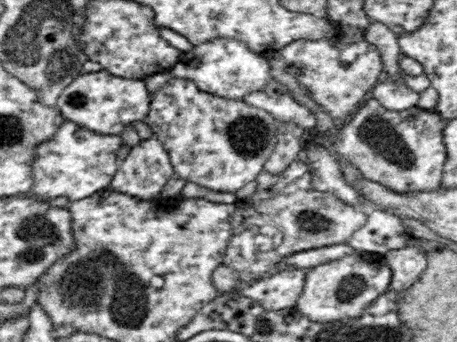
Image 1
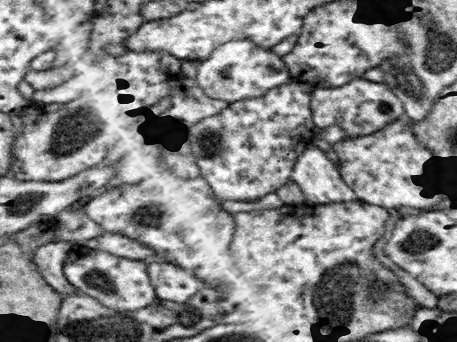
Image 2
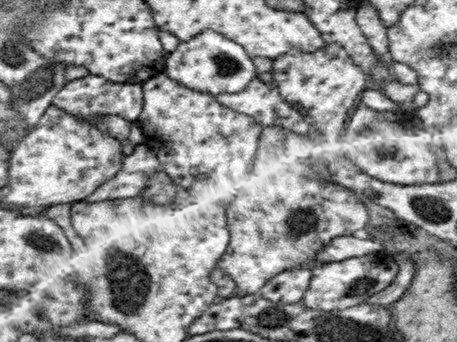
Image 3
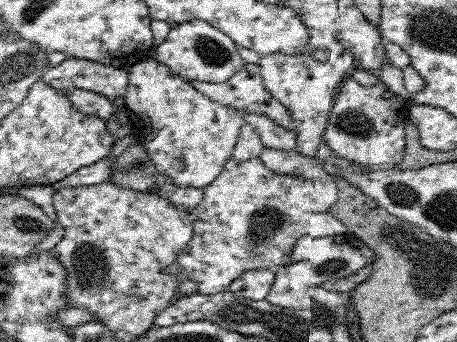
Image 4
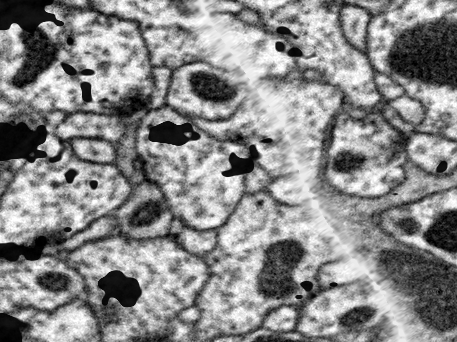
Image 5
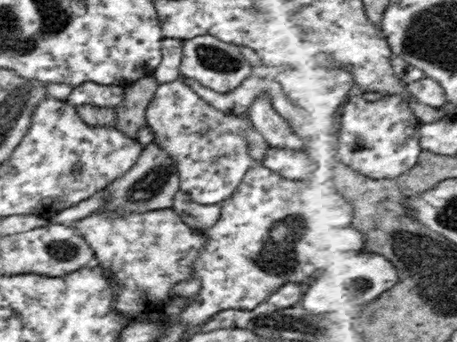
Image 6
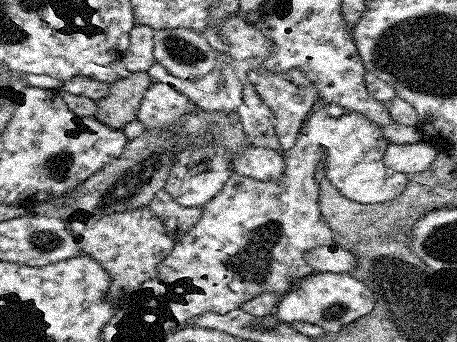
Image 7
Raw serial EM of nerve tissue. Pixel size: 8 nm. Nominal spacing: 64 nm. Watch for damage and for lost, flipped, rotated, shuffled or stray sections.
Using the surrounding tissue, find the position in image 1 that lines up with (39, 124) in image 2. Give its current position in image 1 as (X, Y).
(413, 131)

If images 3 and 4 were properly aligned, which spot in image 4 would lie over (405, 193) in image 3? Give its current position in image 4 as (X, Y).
(380, 176)

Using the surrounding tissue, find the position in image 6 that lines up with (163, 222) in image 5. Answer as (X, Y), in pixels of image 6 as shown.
(170, 193)

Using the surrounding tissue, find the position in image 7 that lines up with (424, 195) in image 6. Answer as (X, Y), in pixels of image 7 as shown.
(409, 222)

